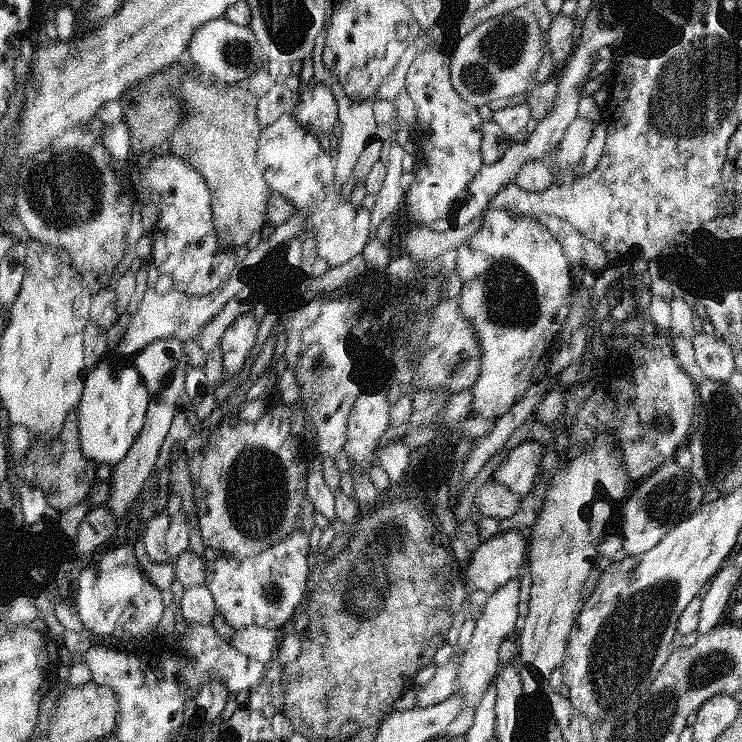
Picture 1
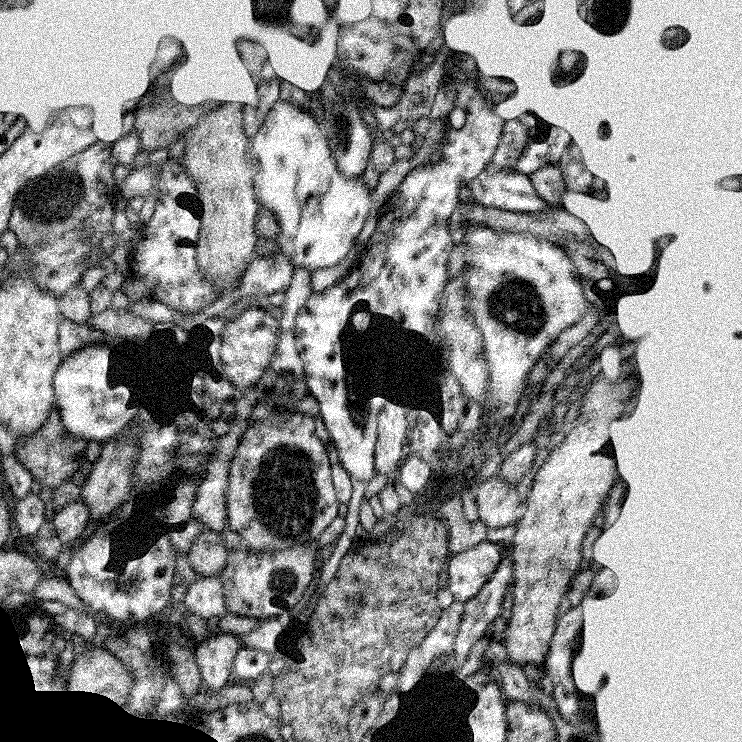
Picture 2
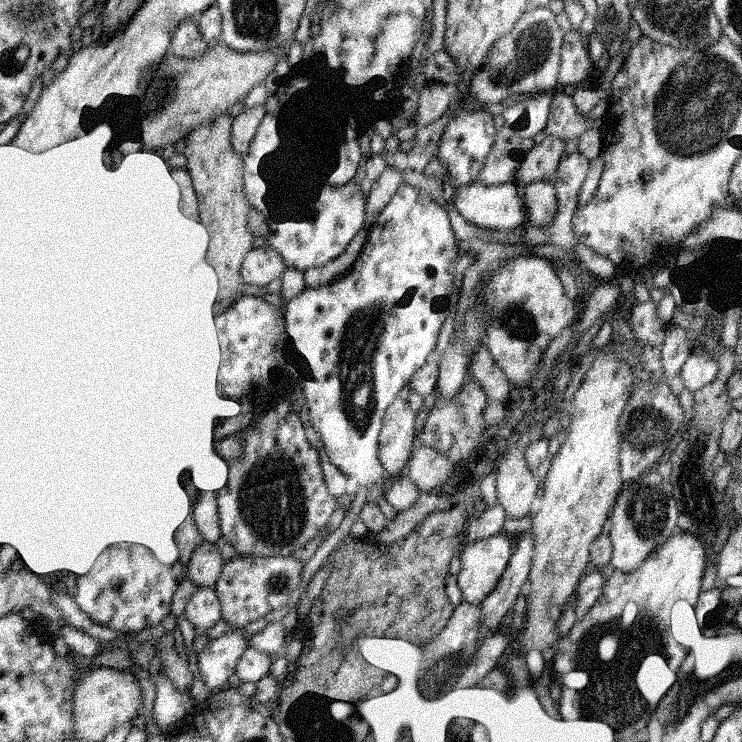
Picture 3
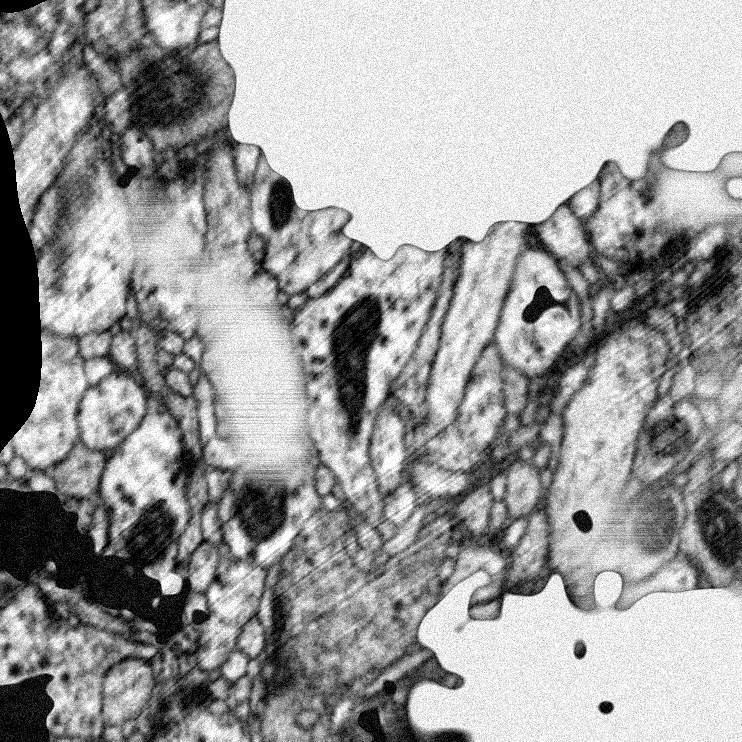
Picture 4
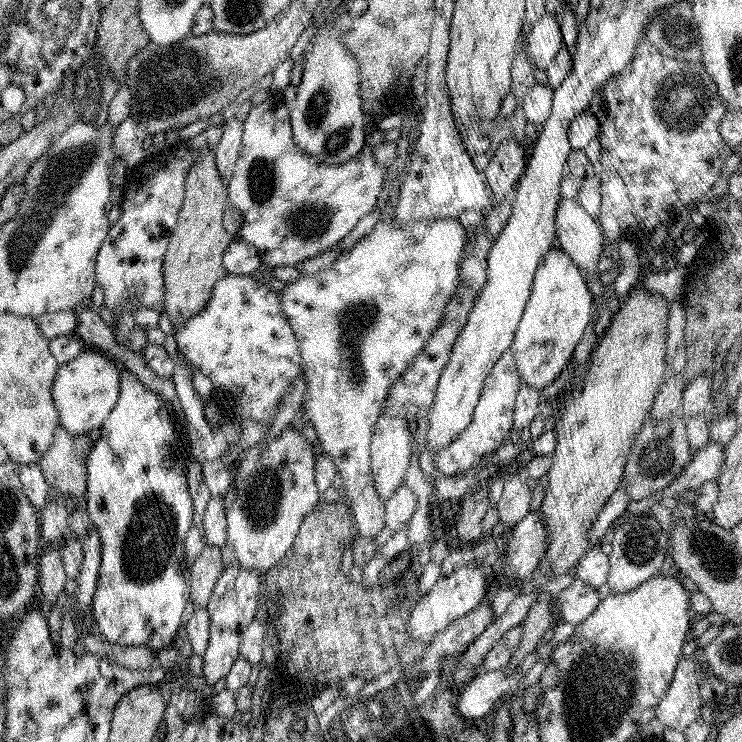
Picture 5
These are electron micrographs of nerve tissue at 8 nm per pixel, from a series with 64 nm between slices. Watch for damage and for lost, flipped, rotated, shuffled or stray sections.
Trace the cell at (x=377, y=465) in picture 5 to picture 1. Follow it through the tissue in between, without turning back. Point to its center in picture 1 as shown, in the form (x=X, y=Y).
(x=368, y=418)

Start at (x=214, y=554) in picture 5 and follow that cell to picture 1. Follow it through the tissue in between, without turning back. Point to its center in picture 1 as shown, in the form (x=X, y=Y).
(x=190, y=572)

